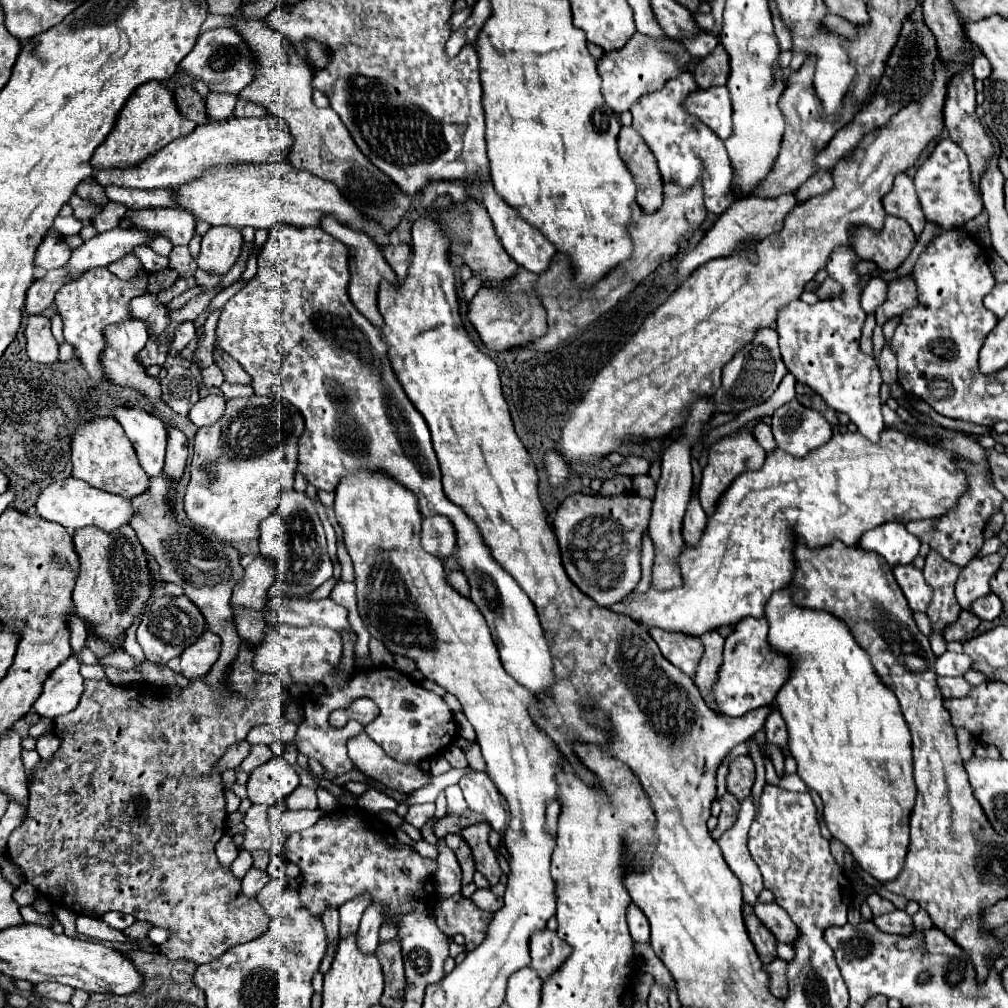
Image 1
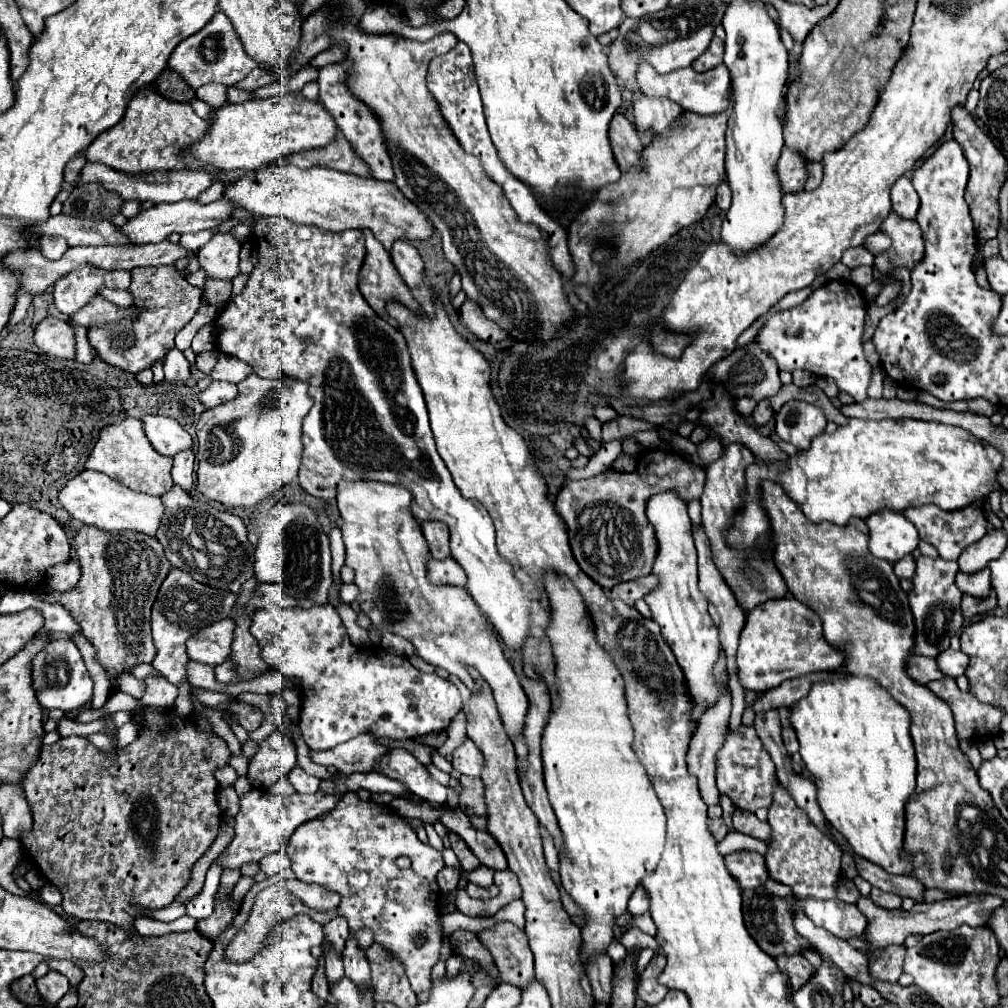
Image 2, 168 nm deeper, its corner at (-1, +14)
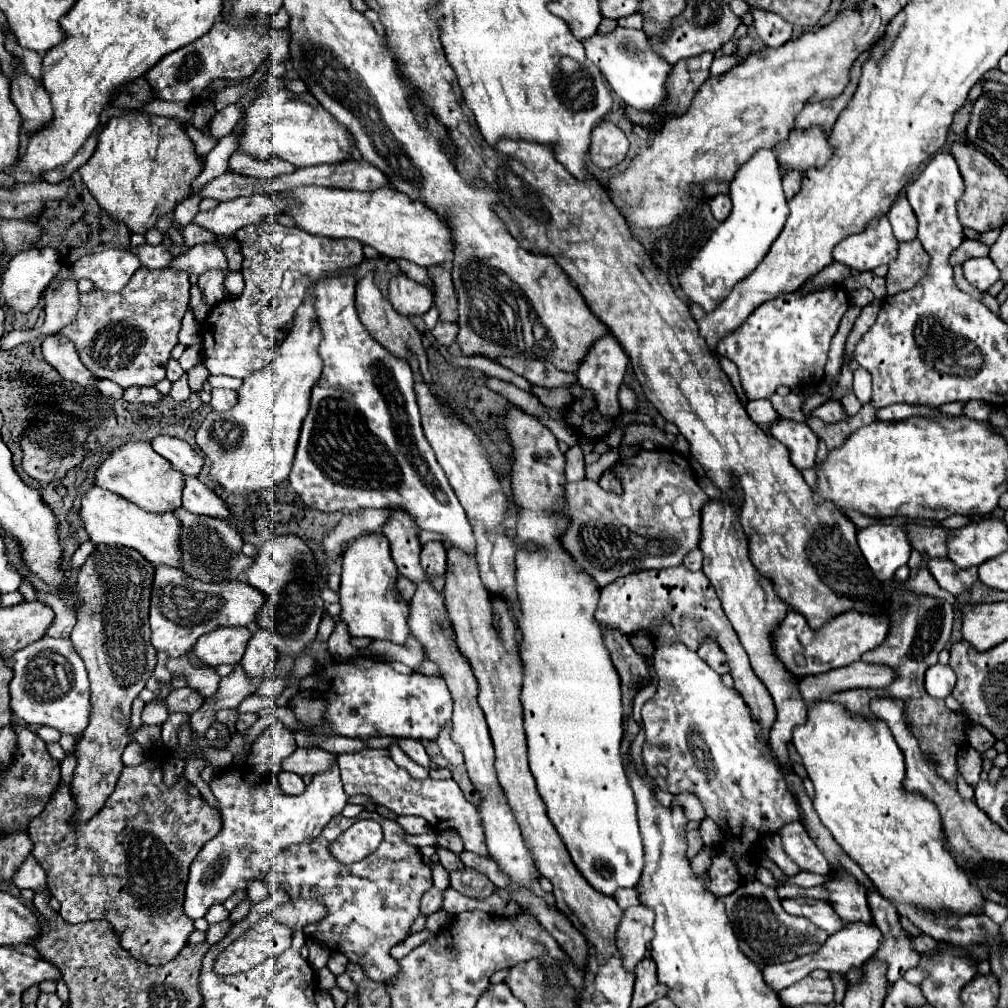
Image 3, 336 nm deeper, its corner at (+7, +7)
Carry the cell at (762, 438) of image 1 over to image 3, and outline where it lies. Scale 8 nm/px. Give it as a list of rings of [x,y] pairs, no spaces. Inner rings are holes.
[[[761,398],[761,400],[751,400],[747,402],[747,414],[755,424],[771,424],[779,418],[779,414],[775,412],[773,404],[769,398]]]

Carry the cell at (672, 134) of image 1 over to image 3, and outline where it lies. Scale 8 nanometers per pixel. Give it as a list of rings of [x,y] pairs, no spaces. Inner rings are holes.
[[[715,196],[713,200],[709,200],[709,204],[711,204],[713,216],[719,222],[723,222],[729,216],[729,212],[731,212],[731,198],[729,196]]]

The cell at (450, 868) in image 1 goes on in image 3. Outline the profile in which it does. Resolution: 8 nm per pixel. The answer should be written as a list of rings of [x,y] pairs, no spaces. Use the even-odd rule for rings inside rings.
[[[431,888],[423,894],[421,898],[421,914],[423,916],[431,916],[433,912],[439,912],[441,910],[441,902],[443,902],[443,892],[437,890],[437,888]]]

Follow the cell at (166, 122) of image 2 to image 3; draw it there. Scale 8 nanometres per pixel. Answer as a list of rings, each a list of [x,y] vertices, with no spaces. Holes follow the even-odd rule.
[[[127,112],[119,118],[111,118],[103,132],[99,132],[95,154],[79,168],[79,174],[91,196],[111,218],[127,224],[127,228],[135,234],[145,234],[147,230],[155,228],[161,216],[173,212],[175,206],[191,194],[191,182],[201,174],[201,164],[197,160],[195,146],[179,120]]]

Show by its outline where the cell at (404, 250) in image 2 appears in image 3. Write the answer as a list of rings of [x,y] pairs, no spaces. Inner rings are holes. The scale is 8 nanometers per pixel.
[[[401,274],[389,284],[389,302],[401,316],[423,316],[433,304],[433,294],[423,284]]]

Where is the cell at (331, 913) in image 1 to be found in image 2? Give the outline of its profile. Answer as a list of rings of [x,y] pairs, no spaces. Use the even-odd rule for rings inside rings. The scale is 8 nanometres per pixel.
[[[333,945],[331,949],[325,949],[327,955],[323,955],[325,959],[325,975],[327,975],[327,981],[333,983],[333,981],[339,981],[343,977],[343,959],[339,953],[335,953]]]

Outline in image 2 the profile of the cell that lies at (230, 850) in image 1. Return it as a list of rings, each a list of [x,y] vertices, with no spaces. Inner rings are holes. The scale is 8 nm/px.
[[[211,863],[209,871],[207,871],[207,879],[205,879],[205,887],[203,891],[193,897],[193,901],[187,903],[187,911],[185,915],[193,917],[193,919],[203,919],[203,917],[209,917],[213,913],[213,901],[215,901],[215,893],[219,889],[219,879],[221,879],[221,871],[219,865]]]

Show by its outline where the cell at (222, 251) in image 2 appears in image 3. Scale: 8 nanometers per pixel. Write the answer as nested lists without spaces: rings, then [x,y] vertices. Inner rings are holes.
[[[209,270],[203,276],[199,276],[199,284],[197,286],[199,286],[199,290],[203,294],[203,302],[207,306],[215,306],[225,298],[225,294],[223,294],[225,276],[227,274],[221,272],[221,270]]]

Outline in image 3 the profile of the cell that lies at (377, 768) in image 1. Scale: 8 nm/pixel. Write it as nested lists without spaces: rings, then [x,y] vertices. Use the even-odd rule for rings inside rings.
[[[297,748],[291,756],[287,756],[281,762],[281,770],[293,772],[299,776],[315,774],[315,772],[327,770],[335,758],[337,758],[335,754],[321,748]]]

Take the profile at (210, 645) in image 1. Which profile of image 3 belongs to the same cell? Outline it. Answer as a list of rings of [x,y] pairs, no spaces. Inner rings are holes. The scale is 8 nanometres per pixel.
[[[245,626],[219,628],[201,636],[201,640],[193,646],[193,652],[211,668],[219,664],[239,664],[249,638],[251,630]]]

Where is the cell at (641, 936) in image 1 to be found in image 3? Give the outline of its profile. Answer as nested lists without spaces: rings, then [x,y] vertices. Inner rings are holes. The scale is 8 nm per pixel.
[[[621,888],[619,892],[613,894],[613,898],[617,900],[617,904],[619,904],[623,910],[629,908],[629,906],[641,904],[641,902],[639,902],[639,894],[635,892],[635,888]]]

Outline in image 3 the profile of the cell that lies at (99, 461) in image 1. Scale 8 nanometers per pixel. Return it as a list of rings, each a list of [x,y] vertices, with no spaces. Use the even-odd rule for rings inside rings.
[[[129,442],[103,462],[103,466],[95,474],[95,482],[97,486],[127,498],[129,502],[141,506],[147,512],[165,514],[181,508],[181,492],[183,492],[185,476],[173,470],[163,456],[155,454],[149,442]]]

